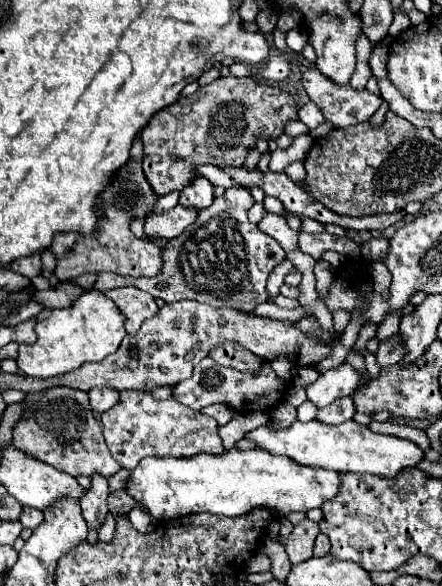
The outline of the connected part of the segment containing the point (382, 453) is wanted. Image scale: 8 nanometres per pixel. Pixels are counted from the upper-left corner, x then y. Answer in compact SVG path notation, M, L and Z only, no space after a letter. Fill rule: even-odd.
M295 420L289 428L273 428L271 424L265 424L255 428L253 432L247 432L243 438L267 452L283 454L293 462L305 466L321 466L335 472L367 472L393 478L401 468L417 466L423 460L423 450L415 442L397 436L375 434L369 428L357 424L355 420L347 420L341 424L323 424L319 420Z

